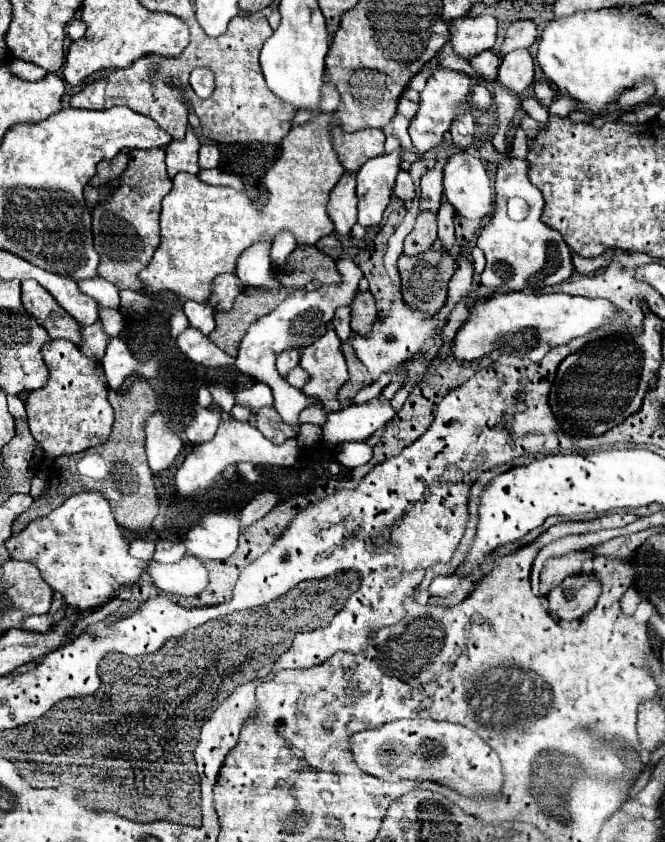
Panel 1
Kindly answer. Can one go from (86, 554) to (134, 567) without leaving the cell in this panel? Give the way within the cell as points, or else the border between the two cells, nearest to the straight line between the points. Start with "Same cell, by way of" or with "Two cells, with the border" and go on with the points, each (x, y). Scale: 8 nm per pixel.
Same cell, by way of (106, 559)

